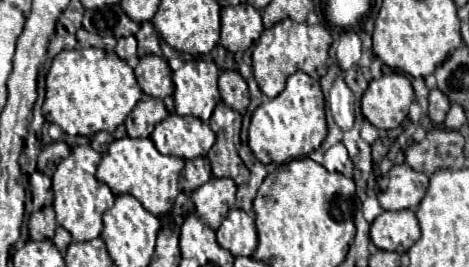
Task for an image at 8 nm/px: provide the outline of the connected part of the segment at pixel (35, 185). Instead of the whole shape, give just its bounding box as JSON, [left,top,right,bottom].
[29,171,53,211]

